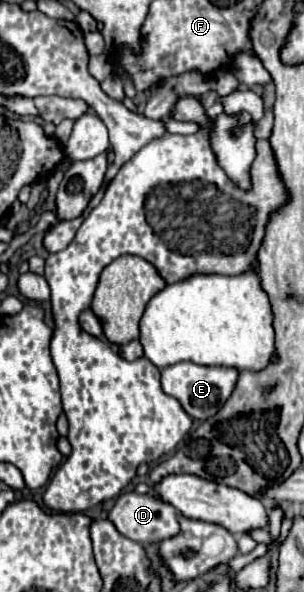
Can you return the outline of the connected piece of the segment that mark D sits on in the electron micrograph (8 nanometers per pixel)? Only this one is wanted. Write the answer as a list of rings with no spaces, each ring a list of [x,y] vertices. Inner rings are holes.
[[[131,491],[131,493],[119,495],[113,509],[109,511],[109,521],[127,539],[137,541],[137,543],[147,543],[147,545],[149,543],[159,543],[165,537],[173,537],[179,531],[177,511],[173,511],[173,507],[169,507],[169,503],[161,501],[157,495],[151,495],[151,493],[139,495],[135,491]]]

